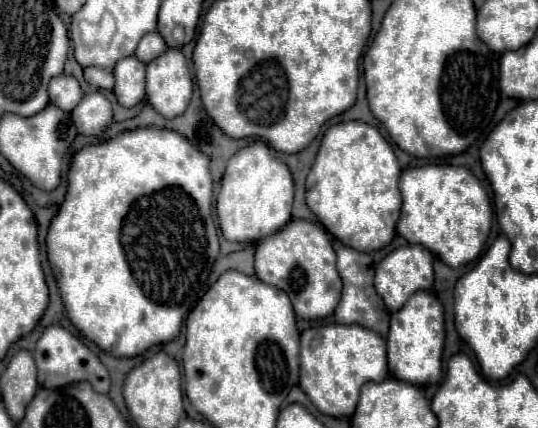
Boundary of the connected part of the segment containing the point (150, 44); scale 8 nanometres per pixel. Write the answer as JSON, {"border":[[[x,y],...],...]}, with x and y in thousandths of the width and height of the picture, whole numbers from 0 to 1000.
{"border":[[[286,72],[286,77],[275,77],[275,82],[264,86],[264,96],[260,96],[257,114],[253,114],[253,133],[260,133],[260,143],[275,147],[275,143],[297,133],[309,114],[312,114],[312,105],[297,86],[297,77]]]}

